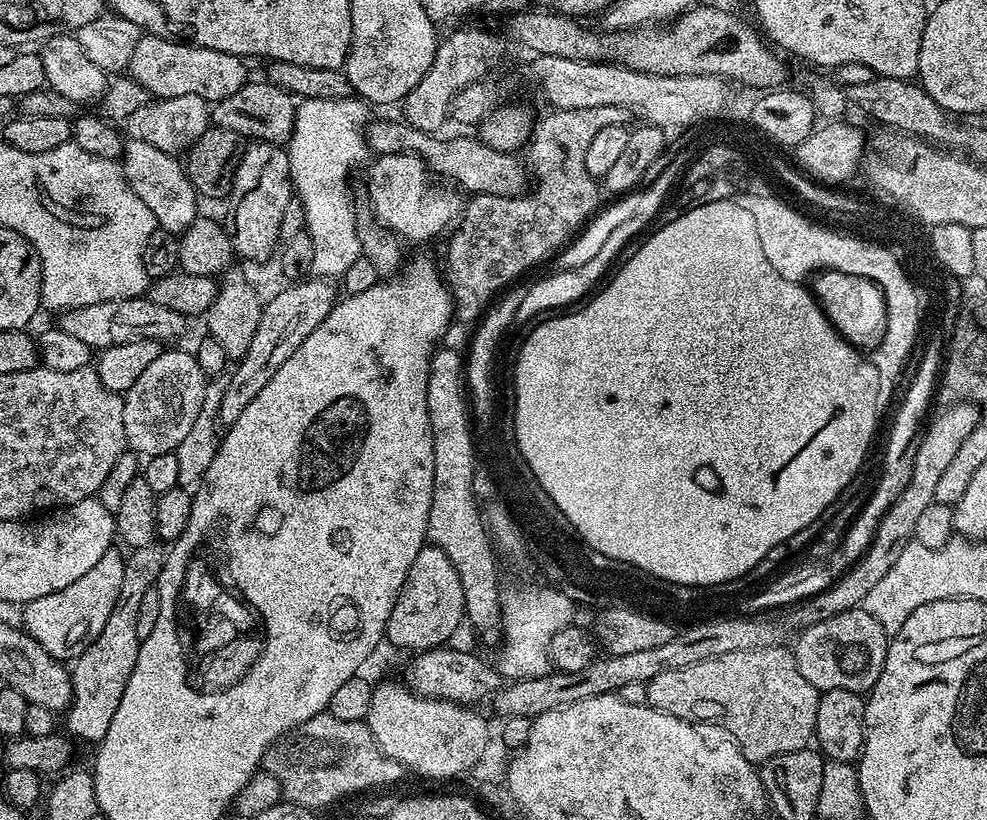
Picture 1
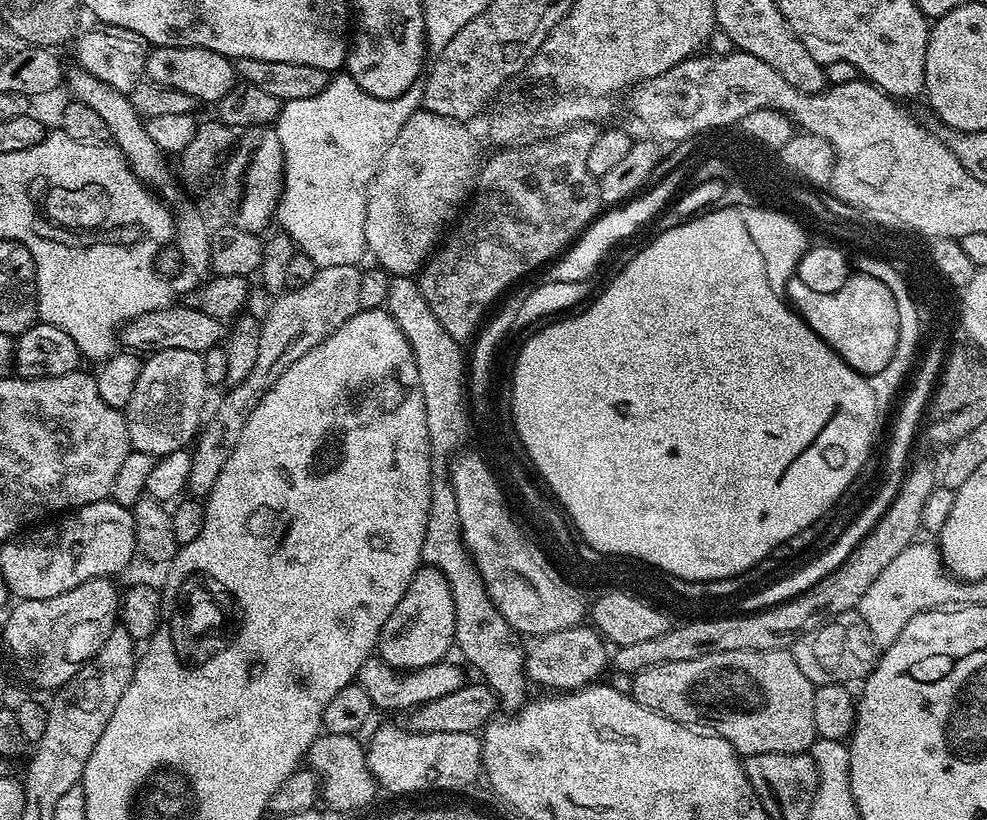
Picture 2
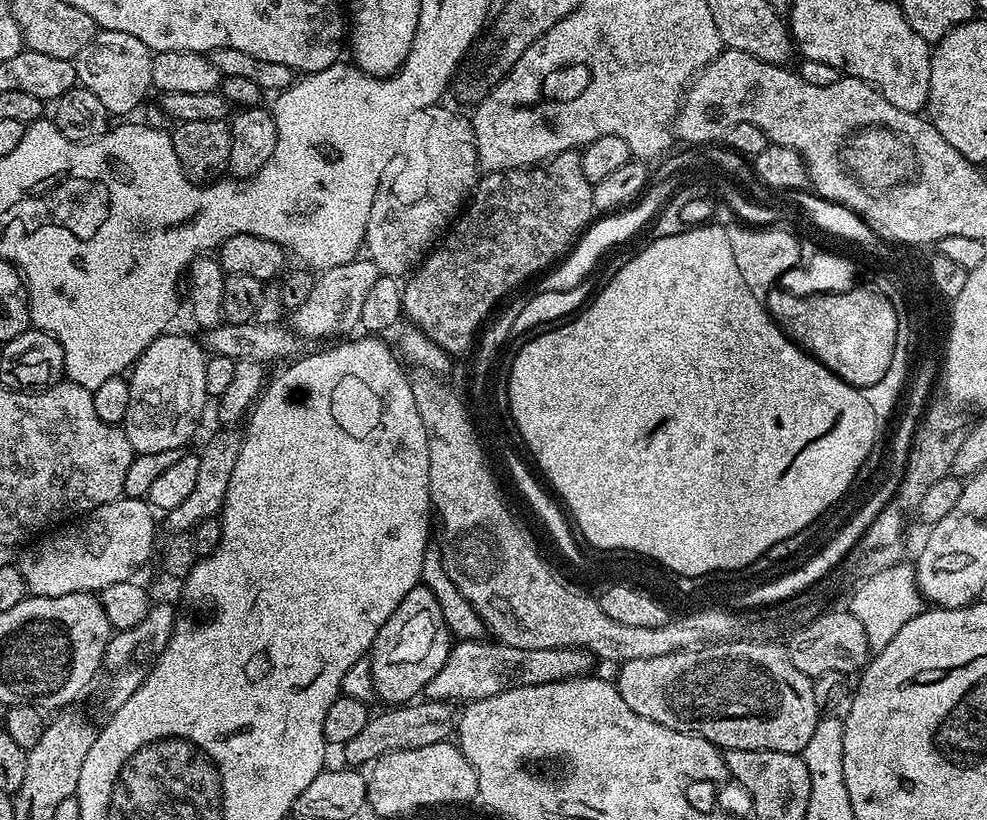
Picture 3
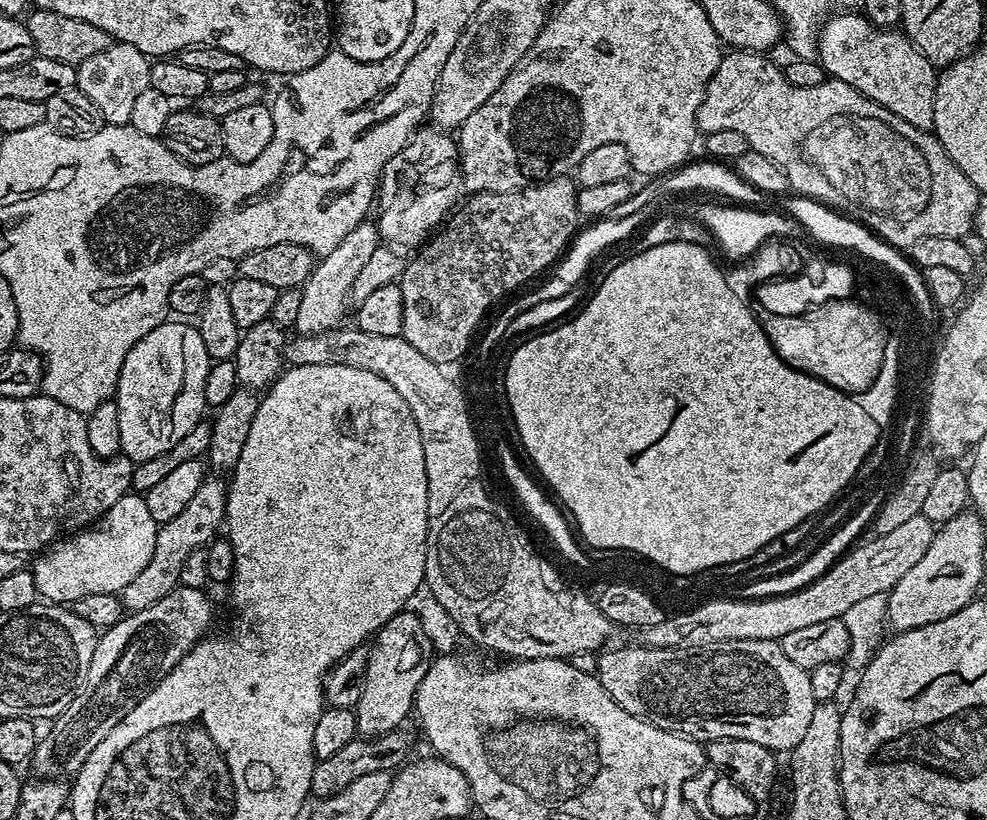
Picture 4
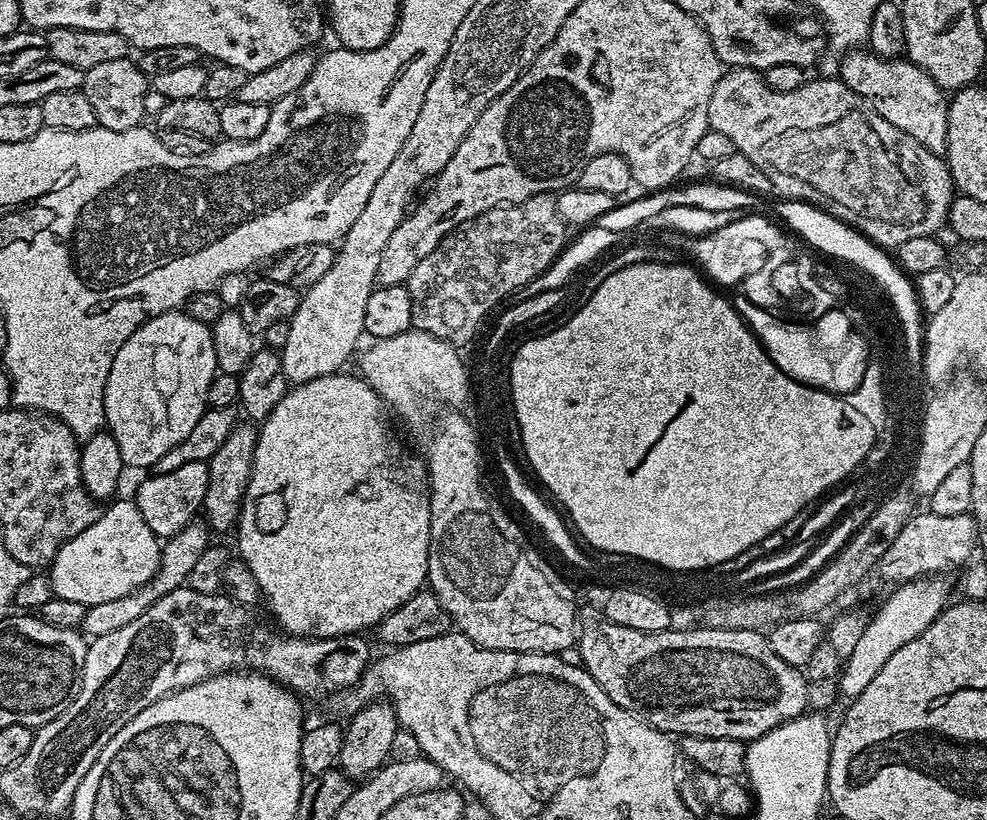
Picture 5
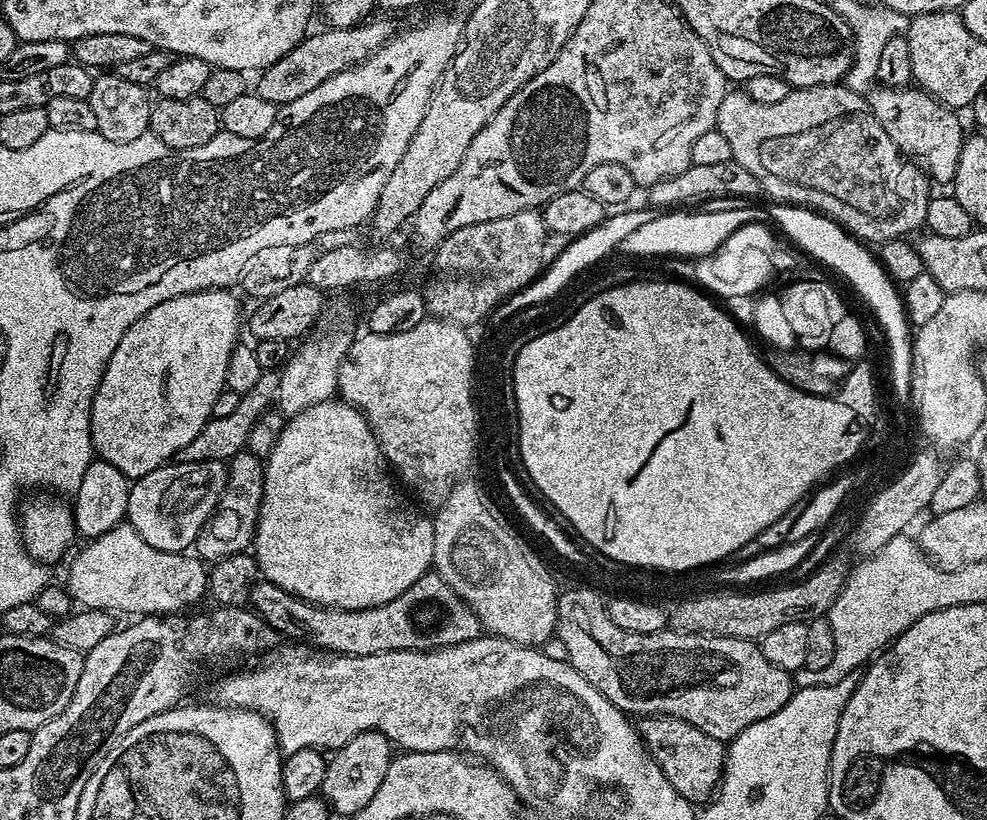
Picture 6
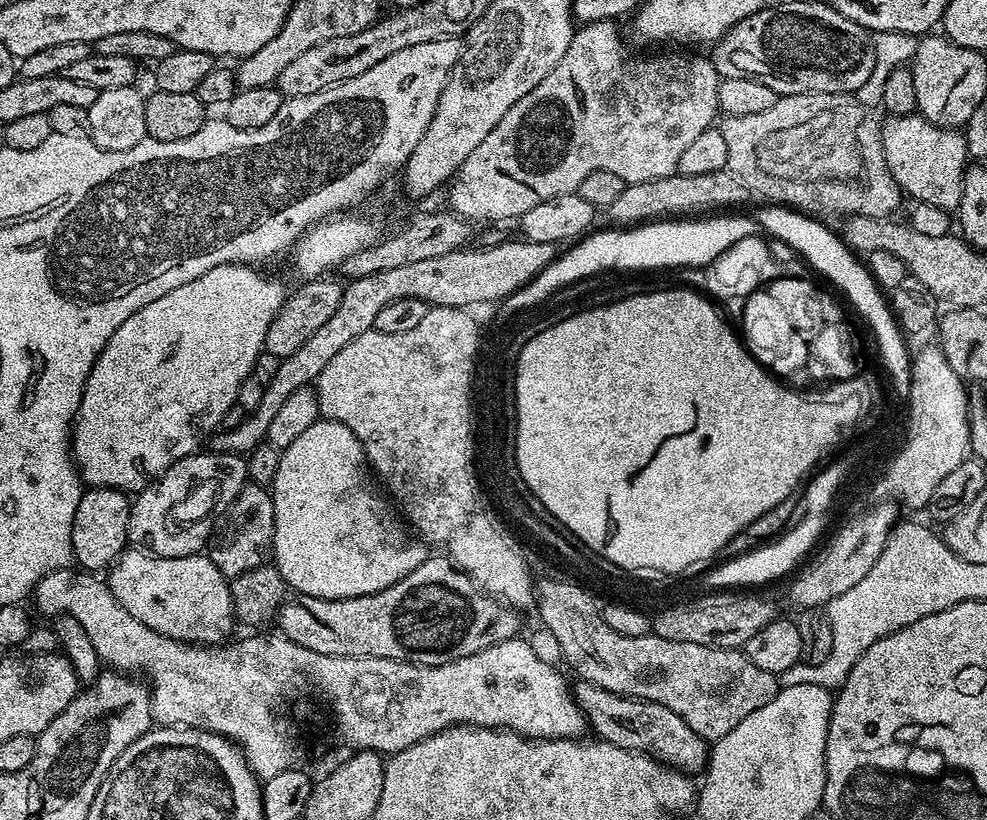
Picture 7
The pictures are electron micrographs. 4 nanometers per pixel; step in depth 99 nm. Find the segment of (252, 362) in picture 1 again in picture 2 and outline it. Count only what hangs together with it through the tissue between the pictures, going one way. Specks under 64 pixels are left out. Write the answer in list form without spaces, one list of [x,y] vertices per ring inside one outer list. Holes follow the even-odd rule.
[[[354,264],[346,266],[326,266],[314,274],[314,278],[301,288],[289,288],[277,295],[276,300],[262,316],[260,337],[258,338],[258,359],[254,362],[254,370],[246,374],[246,378],[238,384],[231,385],[228,393],[220,400],[220,405],[212,412],[212,417],[203,421],[191,449],[192,465],[187,491],[193,497],[207,497],[209,490],[218,482],[218,474],[222,474],[222,466],[226,466],[226,458],[234,454],[234,446],[242,438],[242,430],[246,430],[246,422],[250,414],[254,414],[254,406],[262,402],[262,398],[282,378],[282,374],[302,354],[306,354],[318,342],[322,342],[334,330],[338,330],[354,313],[361,311],[358,302],[358,286],[361,269]]]

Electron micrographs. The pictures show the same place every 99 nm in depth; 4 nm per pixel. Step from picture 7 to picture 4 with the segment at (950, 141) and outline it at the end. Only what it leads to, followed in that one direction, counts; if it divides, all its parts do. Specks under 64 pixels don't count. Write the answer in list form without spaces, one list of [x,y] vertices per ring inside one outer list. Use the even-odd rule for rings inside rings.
[[[856,10],[837,12],[820,25],[820,55],[825,73],[846,82],[866,98],[898,114],[902,122],[925,130],[934,122],[934,94],[937,69],[912,44],[912,39],[896,28],[878,28]]]

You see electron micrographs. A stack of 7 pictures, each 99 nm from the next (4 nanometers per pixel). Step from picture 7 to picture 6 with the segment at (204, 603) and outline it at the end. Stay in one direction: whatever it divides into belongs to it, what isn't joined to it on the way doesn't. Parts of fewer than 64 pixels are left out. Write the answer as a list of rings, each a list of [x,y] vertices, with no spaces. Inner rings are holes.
[[[127,522],[85,544],[88,545],[73,558],[66,579],[73,601],[84,608],[103,608],[113,614],[133,612],[136,618],[162,616],[183,613],[209,595],[205,561],[183,552],[154,550]]]

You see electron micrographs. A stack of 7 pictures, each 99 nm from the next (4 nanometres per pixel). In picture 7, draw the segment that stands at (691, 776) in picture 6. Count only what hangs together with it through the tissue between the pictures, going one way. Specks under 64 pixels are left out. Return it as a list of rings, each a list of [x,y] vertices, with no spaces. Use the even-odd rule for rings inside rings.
[[[580,680],[574,688],[576,705],[584,715],[587,727],[592,728],[599,739],[610,742],[619,748],[631,748],[633,752],[642,752],[653,756],[661,764],[676,768],[680,772],[700,774],[705,771],[710,755],[709,741],[702,737],[674,710],[649,700],[635,700],[610,690],[602,690],[590,682]],[[578,685],[578,686],[577,686]],[[697,772],[697,773],[696,773]]]

